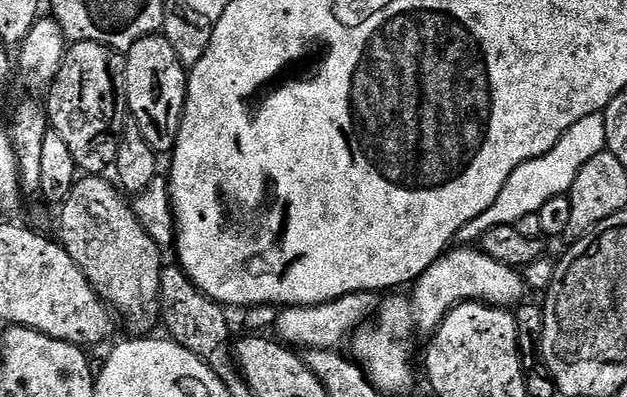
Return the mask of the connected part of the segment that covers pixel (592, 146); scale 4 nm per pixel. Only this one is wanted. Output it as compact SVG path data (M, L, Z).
M592 113L579 119L579 123L572 125L561 136L559 143L555 143L555 147L551 147L543 155L515 167L515 171L507 179L503 191L499 191L495 203L491 203L491 207L487 207L487 211L483 211L483 215L475 215L475 219L467 222L457 233L456 240L461 243L476 242L481 234L486 233L491 227L513 226L523 215L540 211L543 203L547 203L547 199L566 196L570 187L575 183L575 175L579 175L583 163L587 163L587 159L595 159L595 155L606 152L606 139L605 119L601 113Z

